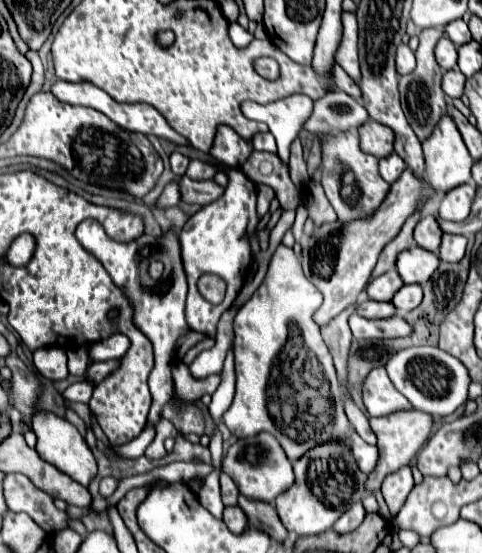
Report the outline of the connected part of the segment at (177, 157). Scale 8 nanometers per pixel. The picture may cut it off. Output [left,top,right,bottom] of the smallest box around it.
[170,153,188,175]

